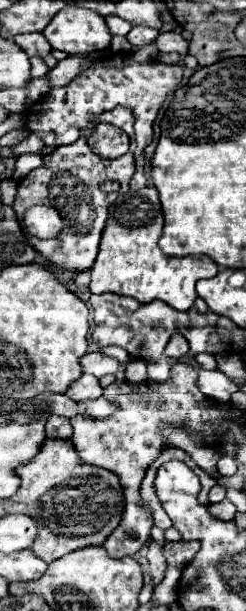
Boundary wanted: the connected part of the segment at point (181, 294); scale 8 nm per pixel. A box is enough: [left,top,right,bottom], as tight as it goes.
[90,187,218,311]

